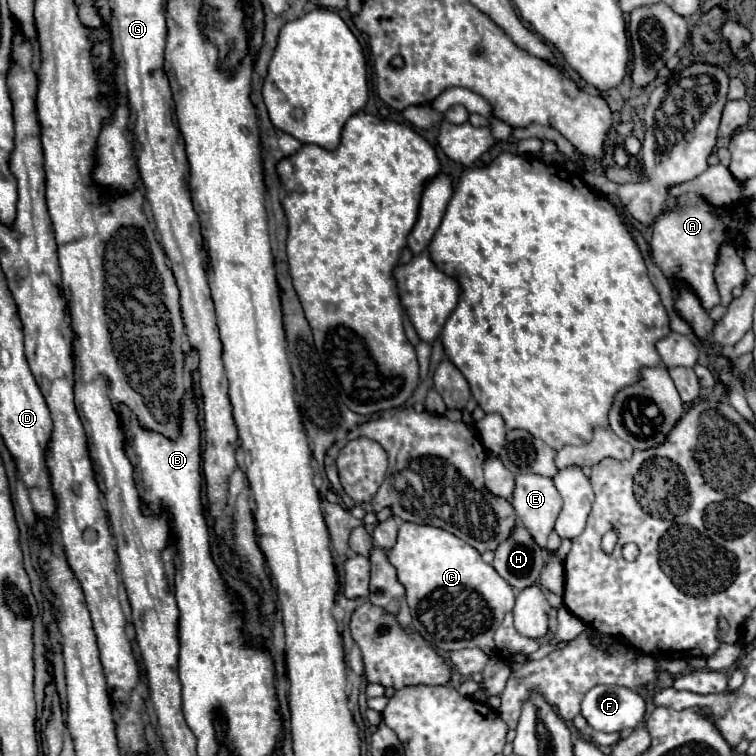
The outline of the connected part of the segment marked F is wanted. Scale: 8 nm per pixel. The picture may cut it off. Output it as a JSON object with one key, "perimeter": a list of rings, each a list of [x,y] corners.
{"perimeter":[[[594,686],[582,700],[582,716],[598,732],[636,728],[644,712],[642,696],[622,686]]]}

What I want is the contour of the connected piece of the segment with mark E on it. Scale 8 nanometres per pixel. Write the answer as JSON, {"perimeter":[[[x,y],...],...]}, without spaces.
{"perimeter":[[[518,474],[510,504],[516,510],[518,522],[530,530],[542,548],[546,548],[548,534],[552,532],[554,520],[562,508],[562,498],[552,478],[540,474]]]}

